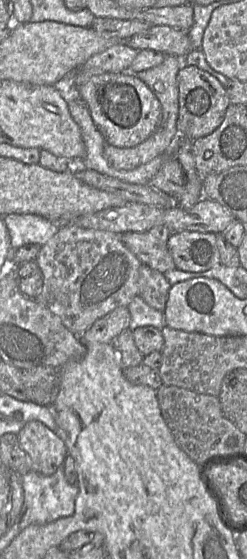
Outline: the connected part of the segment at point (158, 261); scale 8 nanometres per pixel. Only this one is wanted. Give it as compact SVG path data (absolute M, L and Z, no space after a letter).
M126 232L122 234L122 241L142 264L161 273L176 268L167 243L160 242L148 232Z

